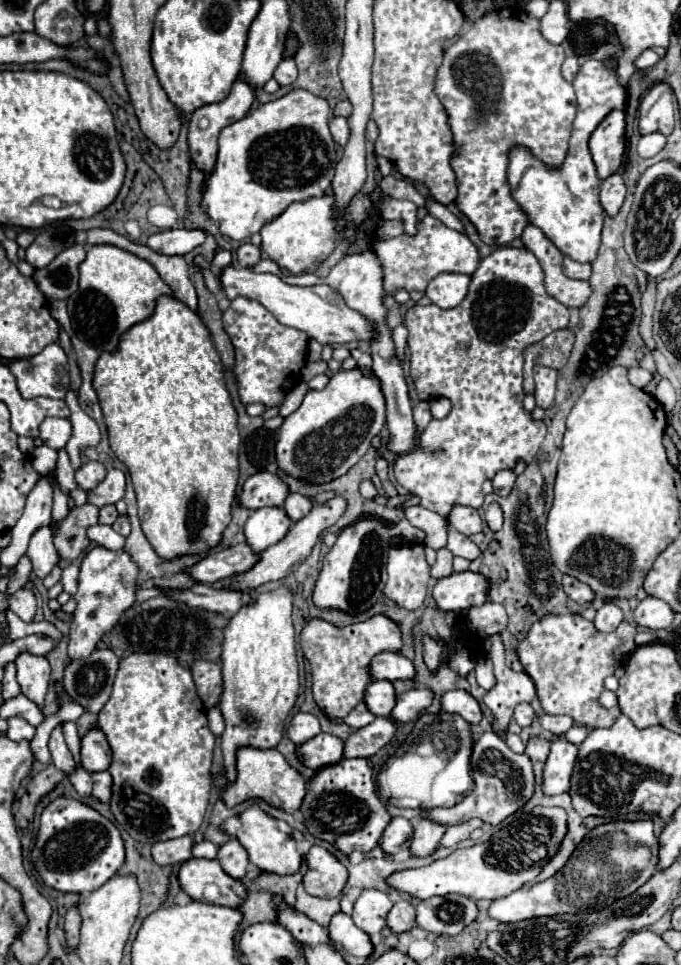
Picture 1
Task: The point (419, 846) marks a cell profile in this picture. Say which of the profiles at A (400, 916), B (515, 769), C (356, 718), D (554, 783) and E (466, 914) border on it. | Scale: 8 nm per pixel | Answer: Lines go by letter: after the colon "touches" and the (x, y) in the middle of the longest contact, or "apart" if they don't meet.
A: apart
B: touches (434, 820)
C: apart
D: apart
E: apart

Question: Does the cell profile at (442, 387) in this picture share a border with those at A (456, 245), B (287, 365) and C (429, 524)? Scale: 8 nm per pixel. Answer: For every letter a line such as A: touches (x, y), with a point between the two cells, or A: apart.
A: touches (477, 267)
B: apart
C: touches (433, 510)

